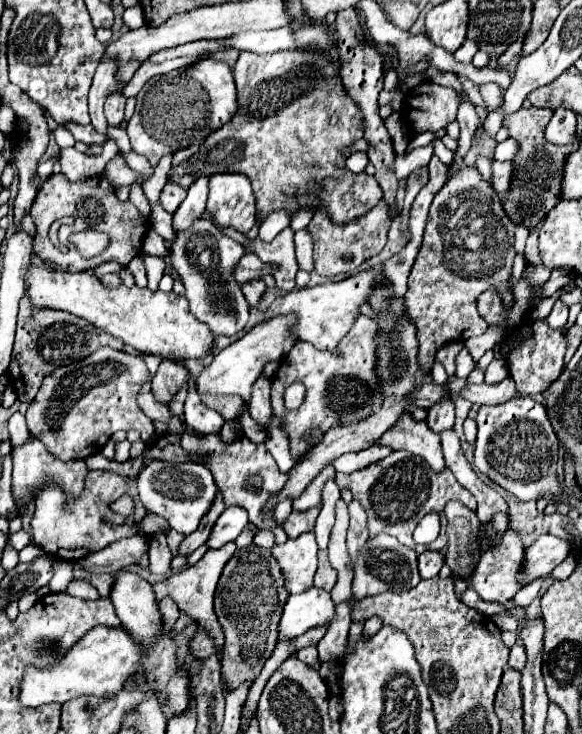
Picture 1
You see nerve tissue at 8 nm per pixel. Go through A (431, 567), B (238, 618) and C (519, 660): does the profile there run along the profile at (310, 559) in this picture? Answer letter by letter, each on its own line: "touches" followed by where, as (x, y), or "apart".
A: apart
B: touches (280, 571)
C: apart

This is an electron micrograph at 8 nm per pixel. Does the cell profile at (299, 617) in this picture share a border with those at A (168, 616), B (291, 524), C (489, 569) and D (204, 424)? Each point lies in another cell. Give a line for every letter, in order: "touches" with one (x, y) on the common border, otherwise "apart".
A: apart
B: apart
C: apart
D: apart

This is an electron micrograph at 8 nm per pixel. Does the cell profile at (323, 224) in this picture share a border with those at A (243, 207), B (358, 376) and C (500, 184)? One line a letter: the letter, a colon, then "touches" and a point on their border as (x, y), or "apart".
A: apart
B: apart
C: apart

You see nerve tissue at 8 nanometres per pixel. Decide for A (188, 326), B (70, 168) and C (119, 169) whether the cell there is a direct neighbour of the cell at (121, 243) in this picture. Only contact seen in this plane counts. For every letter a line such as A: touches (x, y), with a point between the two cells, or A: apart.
A: touches (64, 269)
B: touches (81, 180)
C: touches (108, 181)

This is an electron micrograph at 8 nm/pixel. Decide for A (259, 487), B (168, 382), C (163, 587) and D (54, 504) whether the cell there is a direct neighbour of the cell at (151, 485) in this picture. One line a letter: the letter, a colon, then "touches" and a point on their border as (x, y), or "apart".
A: touches (211, 473)
B: apart
C: apart
D: touches (139, 498)

